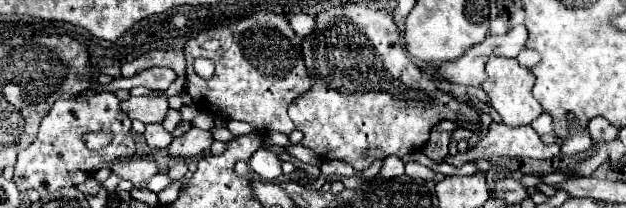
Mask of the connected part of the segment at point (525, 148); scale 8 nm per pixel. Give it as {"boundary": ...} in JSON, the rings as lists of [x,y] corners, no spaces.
{"boundary":[[[490,123],[488,133],[466,153],[448,155],[444,161],[454,167],[462,167],[464,163],[472,163],[478,159],[492,157],[532,157],[532,159],[550,159],[560,155],[560,145],[544,145],[540,135],[530,127],[512,129],[504,123]]]}

